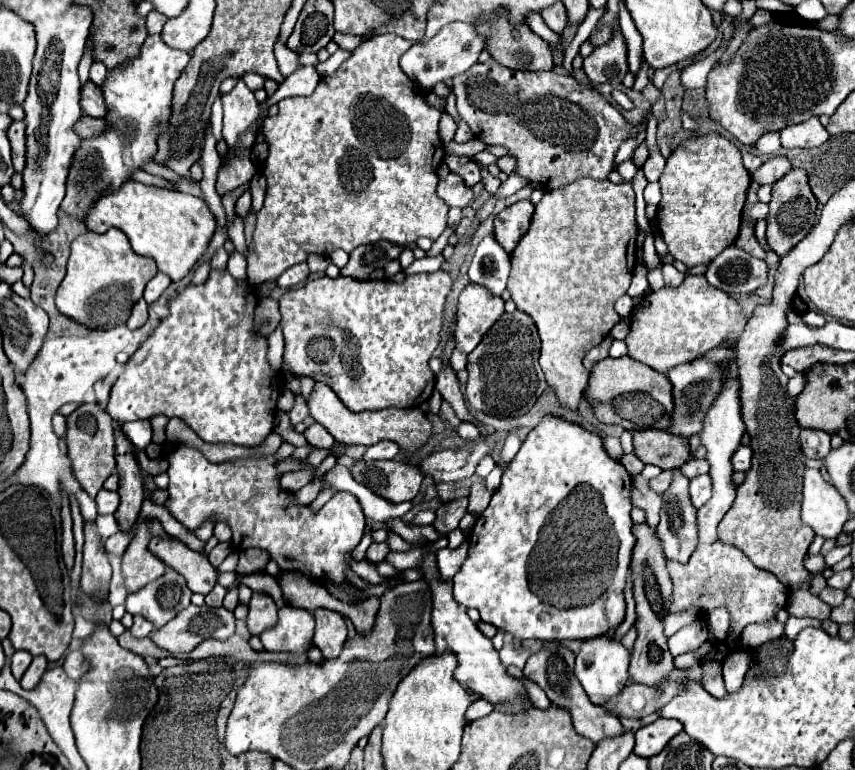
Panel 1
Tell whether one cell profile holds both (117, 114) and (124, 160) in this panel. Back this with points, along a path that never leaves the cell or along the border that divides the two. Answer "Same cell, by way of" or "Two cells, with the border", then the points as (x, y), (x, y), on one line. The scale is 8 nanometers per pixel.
Same cell, by way of (127, 138)

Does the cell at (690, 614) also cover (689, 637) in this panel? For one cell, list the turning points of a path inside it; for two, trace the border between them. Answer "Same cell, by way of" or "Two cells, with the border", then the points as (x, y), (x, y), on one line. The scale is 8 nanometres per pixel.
Two cells, with the border (667, 637), (673, 636), (680, 628), (702, 618)

